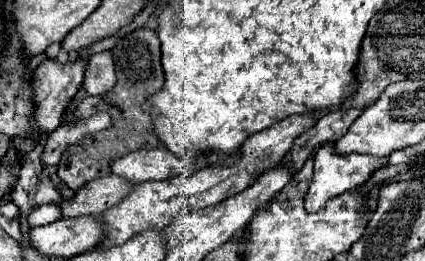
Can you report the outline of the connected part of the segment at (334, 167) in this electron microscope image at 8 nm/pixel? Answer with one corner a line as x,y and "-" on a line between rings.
323,142
313,156
313,164
315,164
315,174
313,174
313,184
309,188
309,194
307,194
307,212
317,212
327,200
347,190
355,190
367,184
369,176
373,176
377,168
387,164
387,158
373,158
373,156
363,156
363,154
337,154
335,142

